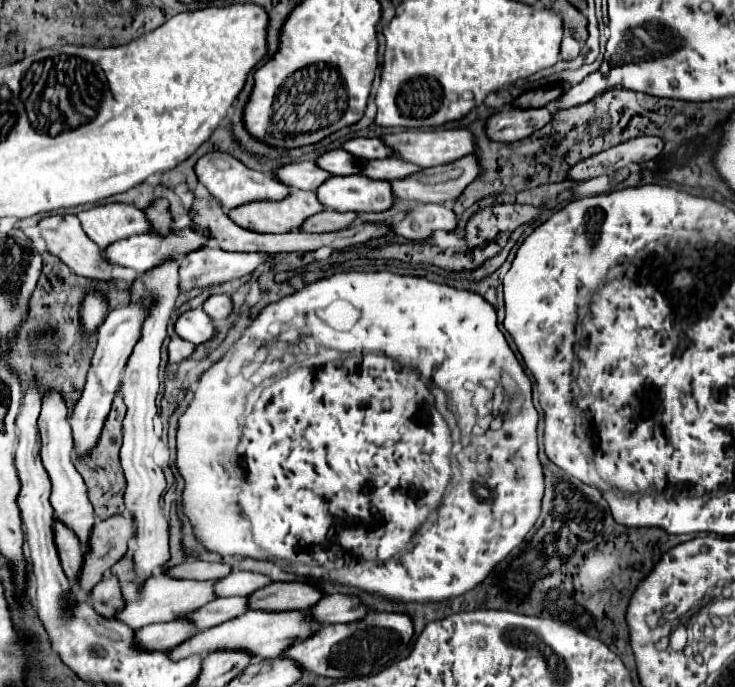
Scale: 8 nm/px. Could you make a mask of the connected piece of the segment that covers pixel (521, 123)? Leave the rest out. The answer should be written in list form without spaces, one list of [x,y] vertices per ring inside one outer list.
[[[507,105],[503,111],[487,117],[485,131],[491,141],[519,141],[541,129],[549,119],[551,111],[547,107],[515,109]]]

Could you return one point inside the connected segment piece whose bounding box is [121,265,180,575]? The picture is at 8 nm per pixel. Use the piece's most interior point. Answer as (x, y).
(145, 481)

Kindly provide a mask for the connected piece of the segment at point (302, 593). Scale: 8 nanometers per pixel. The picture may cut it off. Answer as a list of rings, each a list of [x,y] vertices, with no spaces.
[[[271,583],[247,597],[249,609],[275,611],[307,611],[323,595],[307,583]]]

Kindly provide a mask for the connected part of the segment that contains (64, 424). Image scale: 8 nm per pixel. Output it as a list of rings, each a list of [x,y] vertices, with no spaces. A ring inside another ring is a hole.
[[[49,389],[43,395],[43,409],[41,409],[41,417],[39,417],[39,431],[41,431],[41,459],[43,465],[49,473],[49,479],[53,483],[53,493],[51,493],[51,505],[55,509],[55,515],[59,521],[63,521],[65,525],[69,525],[77,537],[81,539],[83,545],[87,545],[89,533],[93,529],[93,507],[87,499],[87,487],[83,483],[83,477],[79,477],[79,471],[73,465],[71,459],[71,451],[73,451],[73,435],[71,435],[71,427],[67,421],[67,403],[65,397],[59,389]]]

